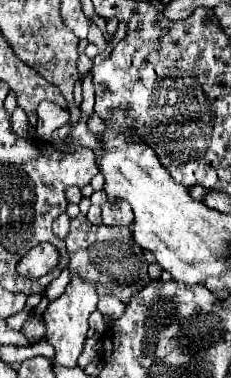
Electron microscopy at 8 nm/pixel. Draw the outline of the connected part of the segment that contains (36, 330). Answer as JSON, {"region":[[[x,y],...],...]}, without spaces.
{"region":[[[27,319],[21,331],[25,333],[25,337],[29,337],[29,341],[37,343],[37,337],[43,337],[43,335],[45,335],[43,319]]]}

